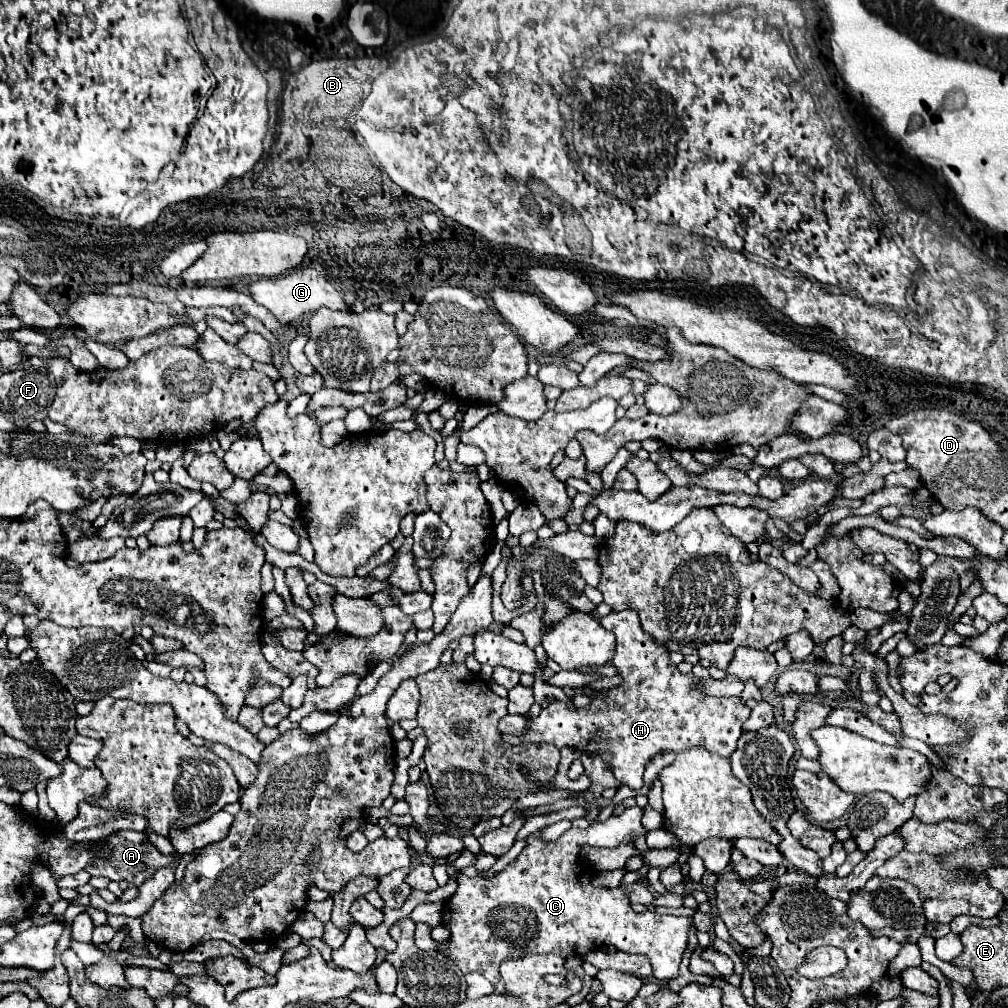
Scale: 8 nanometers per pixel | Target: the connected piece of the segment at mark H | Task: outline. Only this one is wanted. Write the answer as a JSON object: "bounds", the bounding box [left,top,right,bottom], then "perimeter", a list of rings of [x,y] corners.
{"bounds":[502,610,750,790],"perimeter":[[[630,610],[612,612],[600,620],[608,630],[616,634],[616,656],[612,664],[618,668],[618,674],[624,678],[620,688],[612,688],[606,694],[606,700],[594,698],[590,706],[580,710],[568,710],[564,702],[552,702],[543,708],[538,717],[532,718],[528,736],[502,736],[508,744],[528,744],[528,742],[546,742],[556,748],[572,746],[582,752],[610,750],[614,752],[614,776],[620,784],[640,790],[644,786],[646,764],[660,752],[686,752],[692,748],[704,748],[718,756],[730,756],[736,748],[738,738],[742,736],[742,724],[750,716],[750,708],[736,696],[730,698],[708,698],[700,694],[694,684],[698,682],[692,674],[680,674],[676,666],[668,664],[668,650],[662,648],[656,640],[650,640],[638,624],[638,614]]]}

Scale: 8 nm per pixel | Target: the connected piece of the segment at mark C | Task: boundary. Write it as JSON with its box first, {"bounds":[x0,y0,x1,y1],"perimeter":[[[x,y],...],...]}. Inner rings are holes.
{"bounds":[438,806,694,992],"perimeter":[[[632,806],[632,808],[626,808],[626,812],[622,812],[620,816],[610,816],[606,822],[602,824],[592,824],[588,830],[566,830],[556,842],[540,842],[536,836],[528,836],[528,844],[524,846],[524,850],[518,854],[518,858],[514,862],[510,862],[496,878],[468,878],[464,874],[458,876],[458,890],[454,892],[454,896],[450,896],[450,900],[444,904],[444,914],[442,914],[442,926],[450,932],[450,938],[448,942],[440,942],[438,944],[438,950],[442,954],[446,954],[452,962],[456,962],[456,966],[468,974],[468,972],[478,972],[482,976],[486,976],[494,986],[496,986],[496,992],[504,992],[504,983],[499,973],[499,966],[508,960],[508,958],[520,958],[522,954],[544,954],[544,952],[552,952],[552,954],[564,954],[564,956],[570,956],[570,954],[586,954],[590,950],[598,950],[606,944],[614,944],[618,950],[622,952],[634,952],[634,954],[646,954],[650,960],[652,960],[652,969],[653,976],[658,978],[658,980],[670,980],[670,978],[676,978],[678,976],[678,968],[680,968],[680,962],[682,962],[682,954],[688,946],[688,934],[690,930],[694,928],[694,922],[692,922],[692,916],[664,916],[664,914],[658,914],[658,912],[642,912],[642,914],[636,914],[632,908],[630,908],[630,896],[626,894],[624,888],[594,888],[592,886],[592,878],[594,876],[594,870],[587,864],[587,870],[580,859],[580,846],[582,844],[592,844],[594,847],[603,847],[603,848],[616,848],[623,841],[626,840],[635,840],[638,836],[643,833],[648,833],[648,830],[642,825],[642,808],[638,806]],[[584,912],[586,916],[590,918],[592,926],[584,926]]]}

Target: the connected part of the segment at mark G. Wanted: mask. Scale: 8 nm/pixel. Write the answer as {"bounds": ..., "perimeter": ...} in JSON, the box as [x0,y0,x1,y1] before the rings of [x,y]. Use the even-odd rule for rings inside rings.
{"bounds":[248,268,348,324],"perimeter":[[[302,268],[298,272],[286,272],[286,274],[280,274],[276,278],[260,278],[256,282],[252,282],[248,286],[250,290],[250,296],[266,306],[282,324],[286,322],[296,322],[300,316],[304,314],[312,314],[314,310],[318,310],[320,306],[328,306],[332,310],[346,310],[348,304],[344,302],[342,294],[328,282],[322,278],[322,274],[318,274],[318,270],[314,268]]]}

